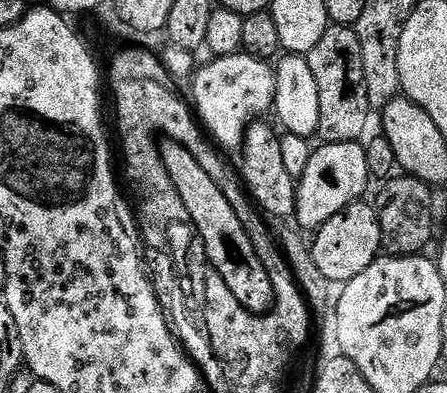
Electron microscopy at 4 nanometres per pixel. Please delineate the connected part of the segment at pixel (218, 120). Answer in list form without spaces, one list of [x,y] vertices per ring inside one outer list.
[[[245,53],[220,55],[211,58],[209,61],[211,63],[204,64],[203,62],[194,72],[192,78],[192,85],[194,85],[192,103],[196,108],[197,118],[219,148],[241,148],[243,141],[246,139],[248,128],[253,123],[259,122],[263,117],[266,117],[266,114],[269,116],[274,110],[274,98],[276,97],[274,67],[267,60],[257,59]]]

